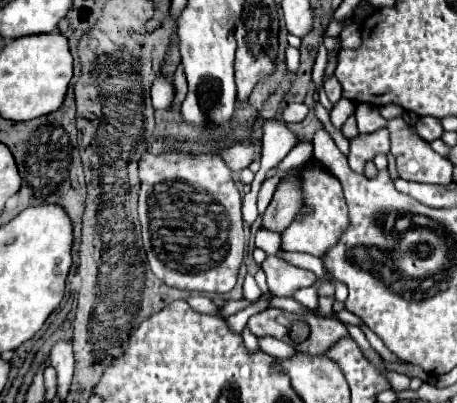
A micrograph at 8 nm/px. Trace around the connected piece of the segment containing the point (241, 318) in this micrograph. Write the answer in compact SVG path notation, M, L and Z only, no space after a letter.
M266 292L262 300L258 300L256 304L250 304L250 306L246 306L244 310L240 310L238 314L230 316L230 318L228 318L230 328L232 328L232 330L236 330L236 332L242 332L242 328L244 328L244 326L246 326L246 322L248 322L248 318L250 318L250 316L254 316L254 314L258 314L258 312L262 312L264 308L268 308L268 306L270 306L270 302L272 302L272 298L274 298L274 294Z

